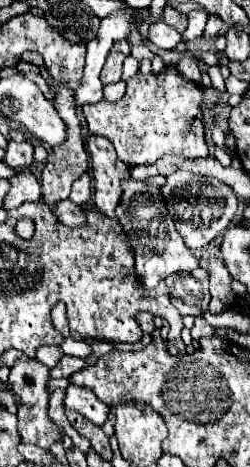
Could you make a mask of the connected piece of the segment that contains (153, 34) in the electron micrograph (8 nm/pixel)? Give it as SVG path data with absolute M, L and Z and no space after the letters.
M157 21L149 27L147 39L157 45L159 49L173 49L177 47L177 43L181 41L181 33L175 31L173 27L169 27L165 21Z

